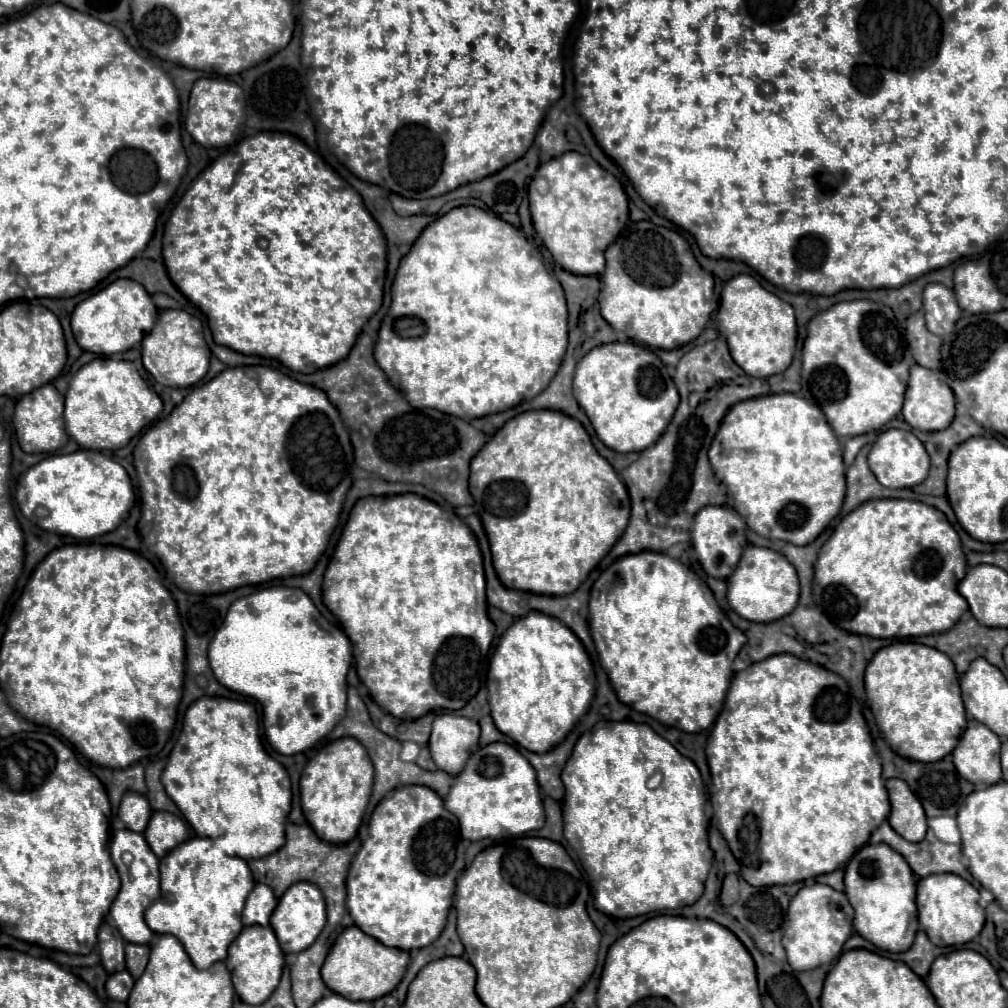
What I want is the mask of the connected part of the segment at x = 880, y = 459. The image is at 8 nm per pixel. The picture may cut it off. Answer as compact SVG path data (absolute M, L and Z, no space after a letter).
M884 430L868 454L868 464L878 482L886 488L912 488L920 484L930 470L930 458L924 444L908 430Z

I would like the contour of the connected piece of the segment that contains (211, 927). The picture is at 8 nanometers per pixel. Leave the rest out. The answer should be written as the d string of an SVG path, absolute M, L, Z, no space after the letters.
M192 838L160 860L162 896L146 910L146 924L156 934L176 936L198 970L226 960L230 942L242 930L242 908L254 888L246 860L228 856L216 838Z

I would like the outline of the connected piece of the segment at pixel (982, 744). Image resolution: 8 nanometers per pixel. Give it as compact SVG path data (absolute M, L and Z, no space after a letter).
M968 720L968 728L952 752L952 762L968 782L996 784L1002 780L1000 738L982 722Z

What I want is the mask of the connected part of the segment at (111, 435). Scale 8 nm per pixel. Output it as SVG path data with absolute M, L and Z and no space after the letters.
M96 358L88 362L74 374L64 395L66 432L88 450L116 450L126 446L160 412L160 396L148 388L136 366L127 360Z

